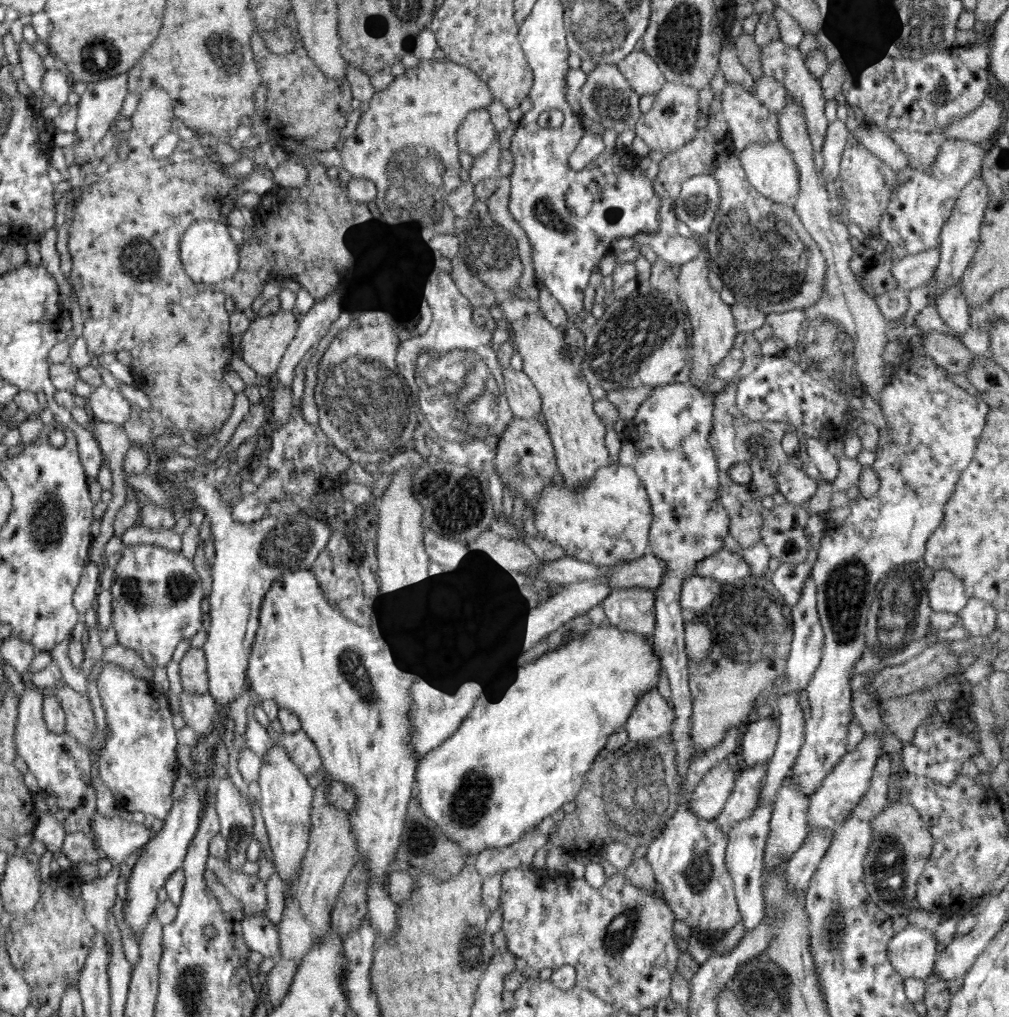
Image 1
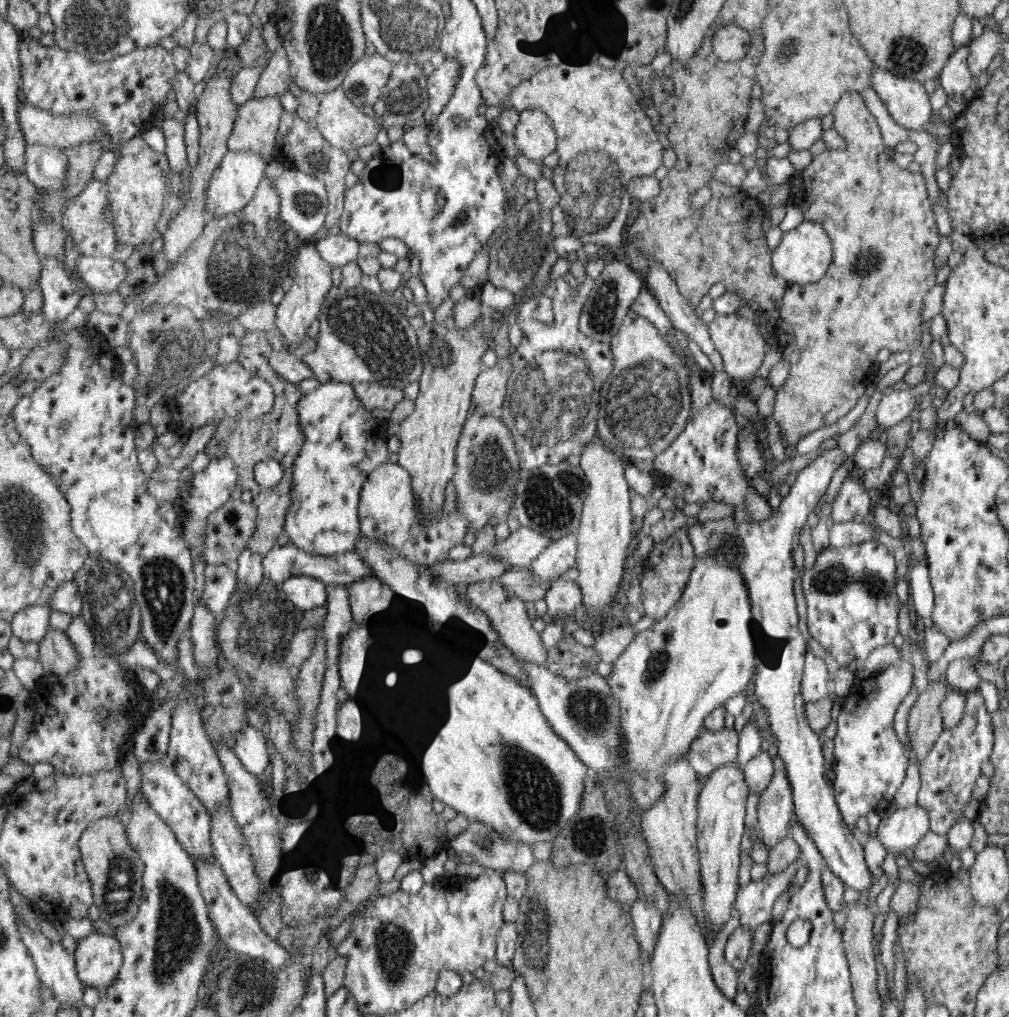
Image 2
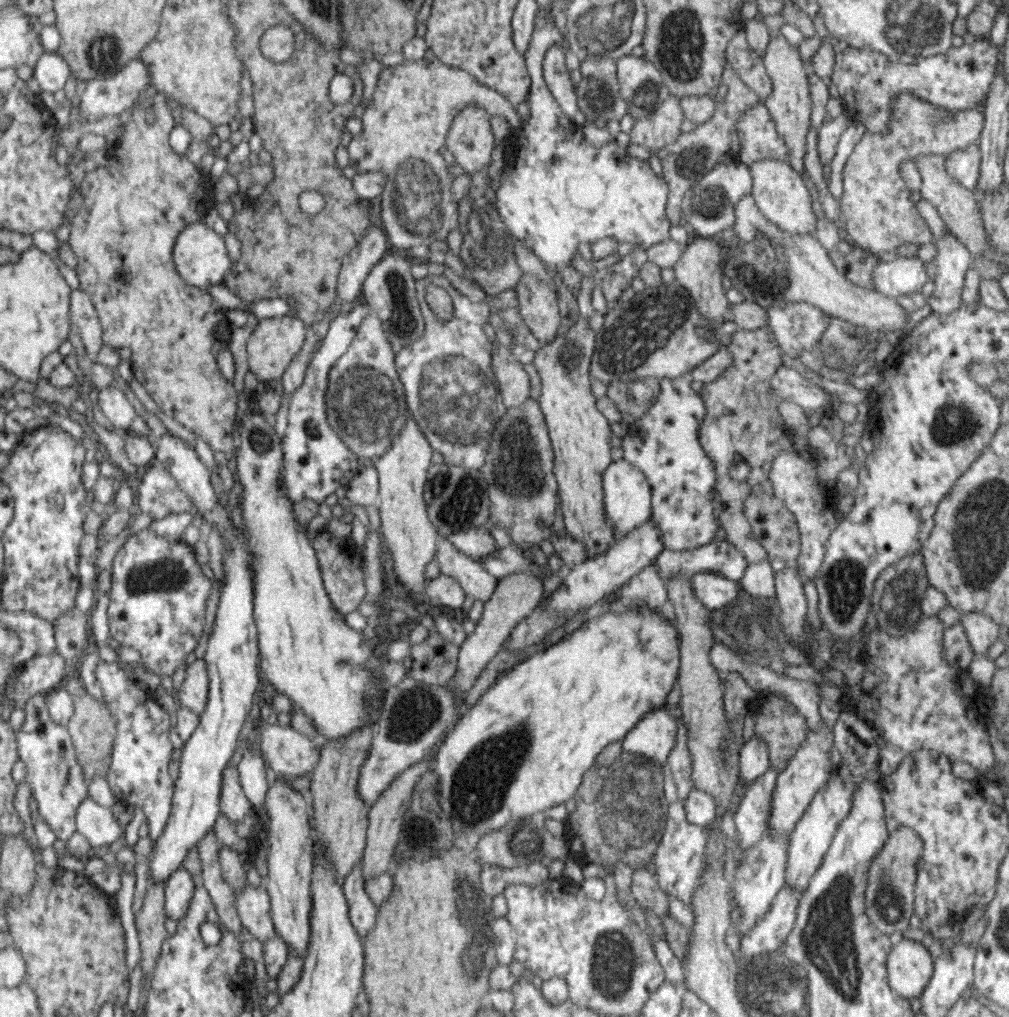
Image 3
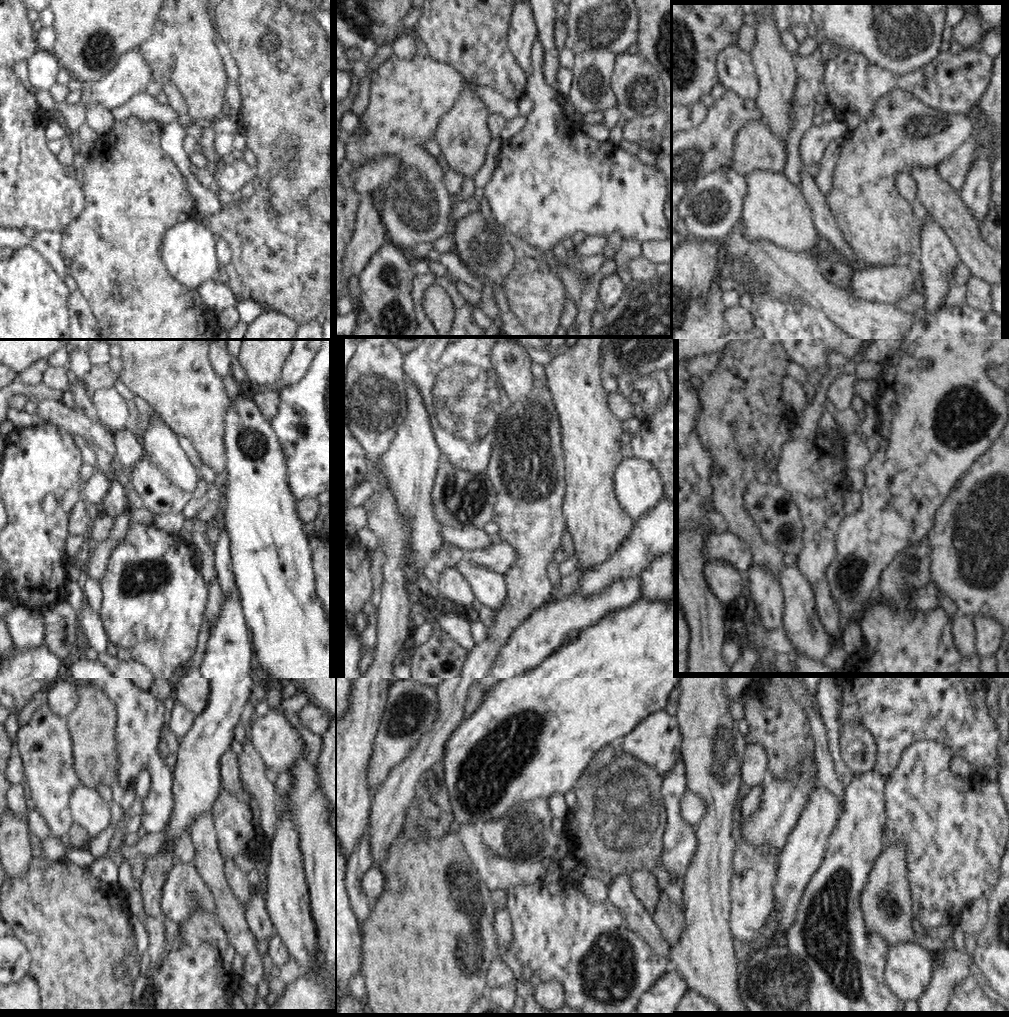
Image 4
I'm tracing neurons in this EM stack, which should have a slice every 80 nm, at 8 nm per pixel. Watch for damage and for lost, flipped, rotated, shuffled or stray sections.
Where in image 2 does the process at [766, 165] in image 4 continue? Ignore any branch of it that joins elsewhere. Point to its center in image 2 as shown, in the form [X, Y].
[255, 123]

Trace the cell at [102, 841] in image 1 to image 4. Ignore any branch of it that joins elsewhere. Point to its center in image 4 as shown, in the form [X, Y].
[89, 811]

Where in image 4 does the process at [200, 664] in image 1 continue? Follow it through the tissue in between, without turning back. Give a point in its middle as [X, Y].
[193, 691]

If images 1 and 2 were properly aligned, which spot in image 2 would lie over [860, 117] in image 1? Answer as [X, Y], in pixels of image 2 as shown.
[148, 117]

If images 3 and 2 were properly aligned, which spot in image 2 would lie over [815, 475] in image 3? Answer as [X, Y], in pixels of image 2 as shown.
[193, 475]

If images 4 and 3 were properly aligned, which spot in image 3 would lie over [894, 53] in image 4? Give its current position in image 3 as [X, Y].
[903, 49]

